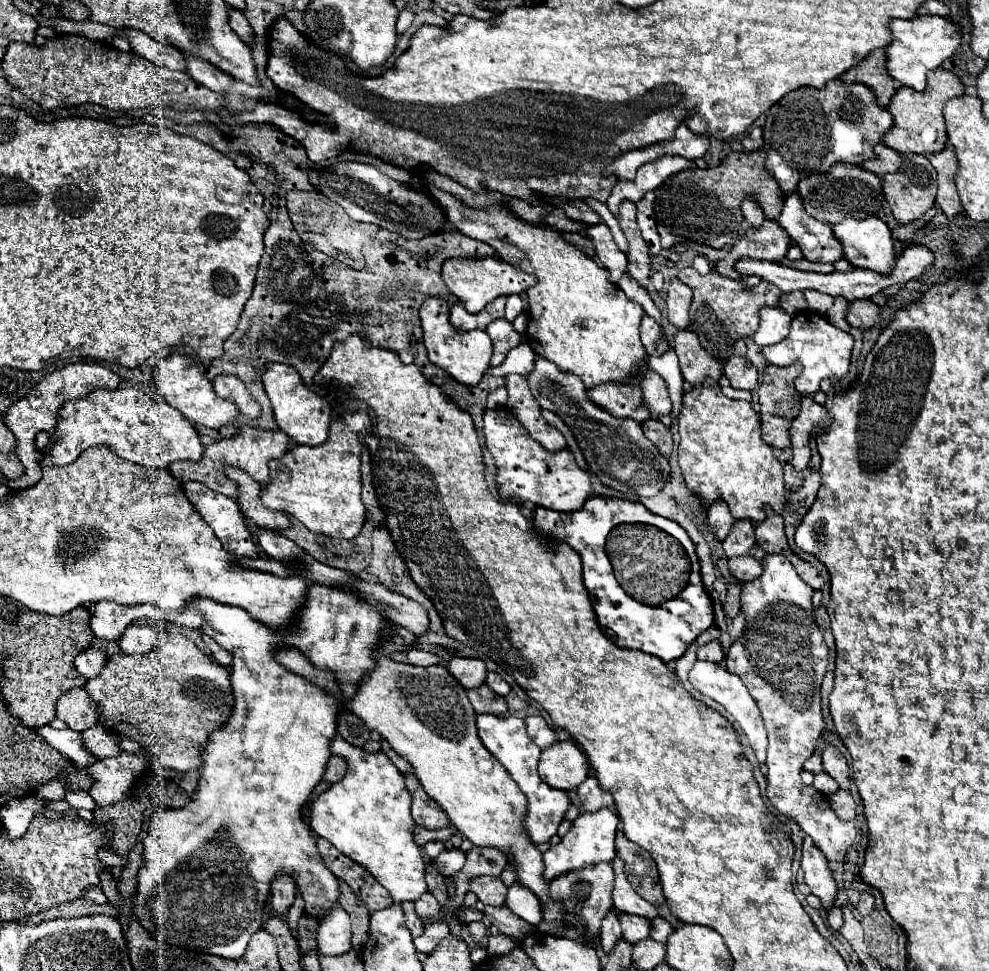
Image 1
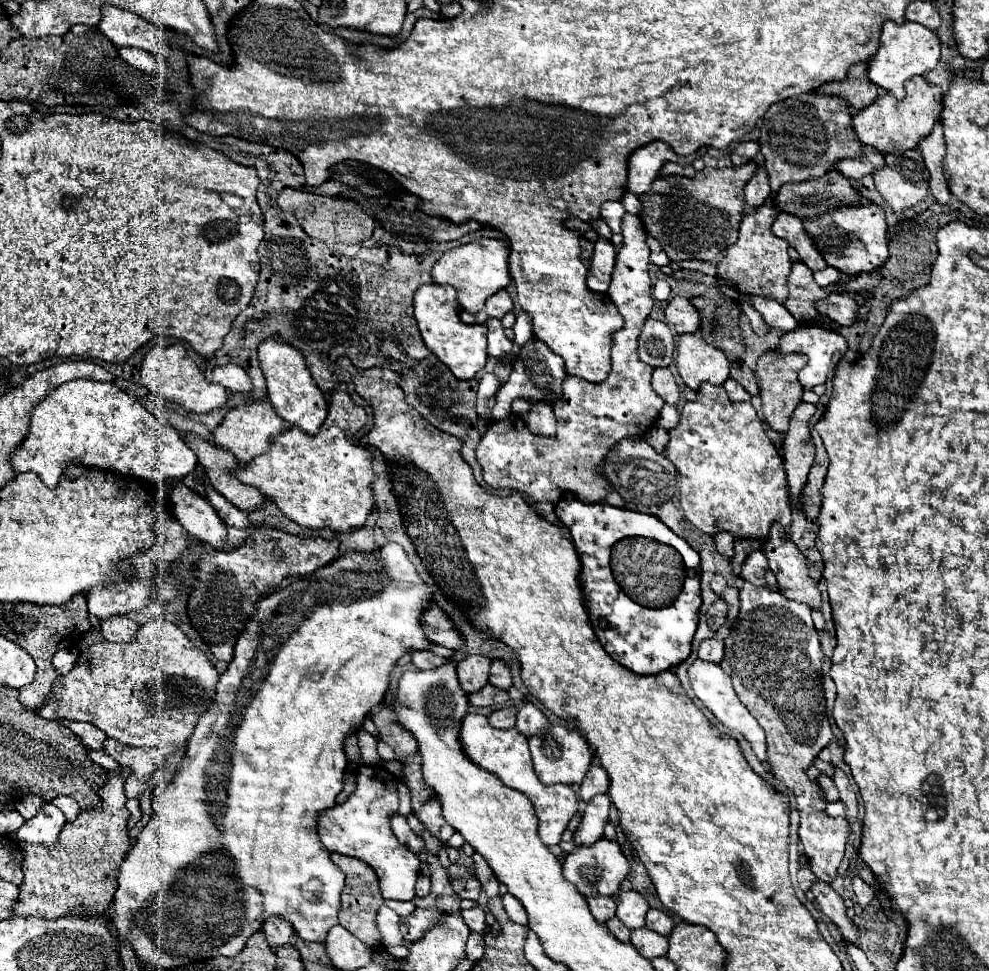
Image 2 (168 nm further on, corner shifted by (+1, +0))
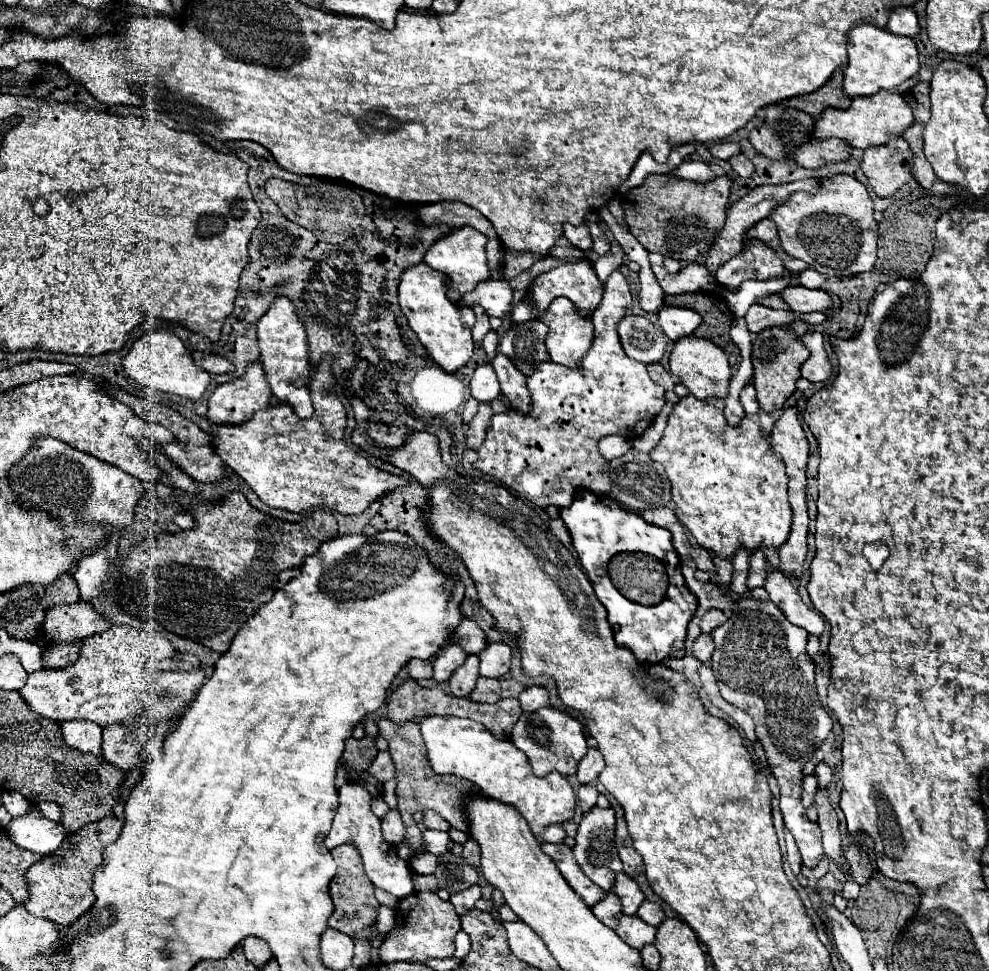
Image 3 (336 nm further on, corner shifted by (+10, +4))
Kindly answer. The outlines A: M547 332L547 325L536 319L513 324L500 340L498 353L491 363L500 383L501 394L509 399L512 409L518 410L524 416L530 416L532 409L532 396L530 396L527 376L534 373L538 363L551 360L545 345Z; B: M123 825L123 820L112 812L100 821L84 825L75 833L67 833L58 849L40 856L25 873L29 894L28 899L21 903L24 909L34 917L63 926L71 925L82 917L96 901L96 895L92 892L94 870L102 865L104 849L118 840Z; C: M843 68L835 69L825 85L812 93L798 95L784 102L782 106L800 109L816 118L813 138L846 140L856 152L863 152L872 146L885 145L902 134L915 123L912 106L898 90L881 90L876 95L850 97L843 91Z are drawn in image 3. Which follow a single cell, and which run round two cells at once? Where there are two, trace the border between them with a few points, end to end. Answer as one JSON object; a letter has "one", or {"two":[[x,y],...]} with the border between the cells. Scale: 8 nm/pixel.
{"A":{"two":[[498,352],[501,352],[526,376]]},"B":"one","C":{"two":[[853,98],[847,107],[837,108],[829,106],[816,118]]}}

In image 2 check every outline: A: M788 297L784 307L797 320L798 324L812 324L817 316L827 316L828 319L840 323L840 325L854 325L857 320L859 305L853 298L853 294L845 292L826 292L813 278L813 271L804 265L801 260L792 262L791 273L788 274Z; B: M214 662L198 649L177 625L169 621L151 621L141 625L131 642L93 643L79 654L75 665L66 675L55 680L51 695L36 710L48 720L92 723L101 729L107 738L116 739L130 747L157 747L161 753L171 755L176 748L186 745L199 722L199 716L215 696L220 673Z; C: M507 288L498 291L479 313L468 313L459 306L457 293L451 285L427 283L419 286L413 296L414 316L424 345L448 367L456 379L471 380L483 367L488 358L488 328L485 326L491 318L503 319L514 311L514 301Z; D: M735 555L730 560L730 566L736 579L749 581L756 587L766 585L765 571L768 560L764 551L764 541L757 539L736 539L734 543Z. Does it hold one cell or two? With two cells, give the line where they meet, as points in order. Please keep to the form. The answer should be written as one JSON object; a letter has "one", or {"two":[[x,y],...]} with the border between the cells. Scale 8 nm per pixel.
{"A":{"two":[[828,292],[825,297],[819,298],[814,303],[820,315]]},"B":"one","C":{"two":[[461,309],[459,311],[459,318],[461,320],[470,324],[483,324]]},"D":{"two":[[760,550],[753,550],[746,557],[740,568],[741,578]]}}

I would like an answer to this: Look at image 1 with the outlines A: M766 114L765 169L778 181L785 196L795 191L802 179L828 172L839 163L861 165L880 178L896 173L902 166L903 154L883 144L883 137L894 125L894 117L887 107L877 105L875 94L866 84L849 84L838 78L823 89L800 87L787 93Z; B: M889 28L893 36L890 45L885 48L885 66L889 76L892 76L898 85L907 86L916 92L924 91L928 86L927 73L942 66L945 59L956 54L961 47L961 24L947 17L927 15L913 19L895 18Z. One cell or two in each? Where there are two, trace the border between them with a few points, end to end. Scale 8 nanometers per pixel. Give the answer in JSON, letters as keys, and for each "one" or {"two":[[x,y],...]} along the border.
{"A":{"two":[[882,144],[879,143],[874,148],[875,156],[873,158],[860,164]]},"B":"one"}

